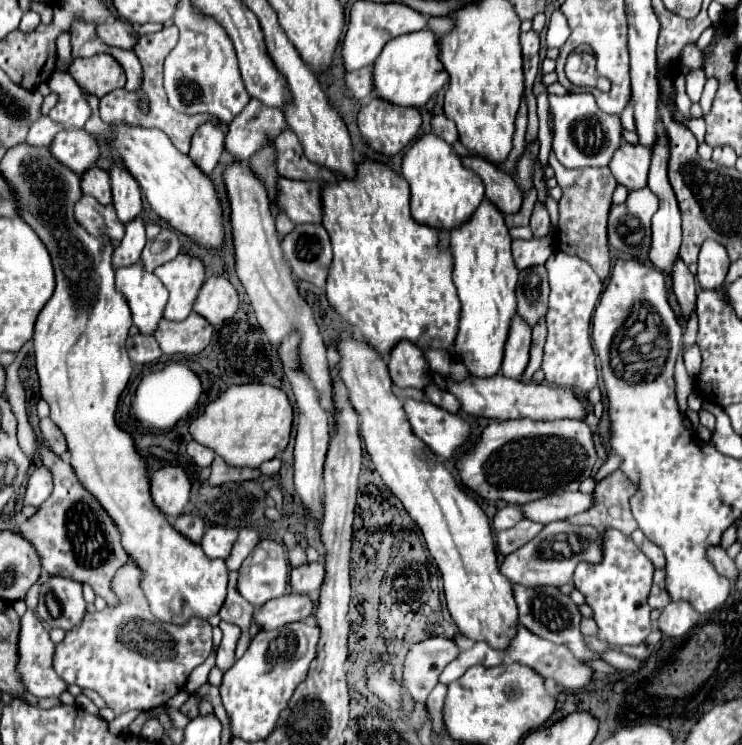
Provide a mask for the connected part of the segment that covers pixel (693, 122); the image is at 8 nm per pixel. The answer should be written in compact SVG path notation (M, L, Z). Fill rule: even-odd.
M676 110L676 118L692 130L692 134L696 136L696 140L698 140L699 144L705 142L706 124L703 116L697 119L684 120L682 114Z

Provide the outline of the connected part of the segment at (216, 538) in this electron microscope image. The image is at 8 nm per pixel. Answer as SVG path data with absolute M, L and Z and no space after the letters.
M208 526L204 532L204 538L202 538L202 550L210 558L226 558L232 550L236 536L238 536L238 532L234 528Z

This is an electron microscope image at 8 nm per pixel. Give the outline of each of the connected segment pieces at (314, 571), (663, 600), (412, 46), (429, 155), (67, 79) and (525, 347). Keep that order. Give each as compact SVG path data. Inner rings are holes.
M304 564L298 568L292 568L290 572L290 586L298 594L312 594L322 584L322 564Z
M664 570L654 572L654 584L652 584L652 590L650 590L650 596L648 596L648 604L652 608L658 608L658 610L662 610L664 606L670 604L670 596L664 588L664 576L666 576Z
M428 28L390 40L390 44L386 44L386 48L382 50L382 56L378 56L378 60L374 62L376 94L398 106L424 106L450 80L438 54L438 36Z
M432 134L416 140L404 154L402 176L410 184L410 210L414 220L438 230L440 246L448 248L450 234L464 226L484 200L482 180L468 168L462 168L462 162L458 160L458 154L452 152L450 144Z
M53 72L47 81L49 88L58 94L58 104L48 112L48 118L64 128L82 128L90 118L90 106L80 92L80 86L68 72Z
M514 316L514 324L510 328L510 340L506 340L506 356L502 362L502 376L520 380L528 360L530 360L530 326L526 326L520 316Z

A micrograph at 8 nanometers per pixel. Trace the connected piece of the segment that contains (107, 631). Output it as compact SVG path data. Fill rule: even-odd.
M126 562L116 572L116 576L112 578L112 590L118 598L118 604L106 606L102 612L86 612L82 622L68 630L64 640L56 644L52 660L54 670L68 684L78 684L80 688L90 688L98 692L106 706L114 710L114 714L124 714L128 710L146 712L178 694L184 688L190 672L206 660L212 648L212 626L204 620L190 620L190 624L174 628L156 620L146 604L146 598L142 596L142 590L138 588L138 570L132 562Z

